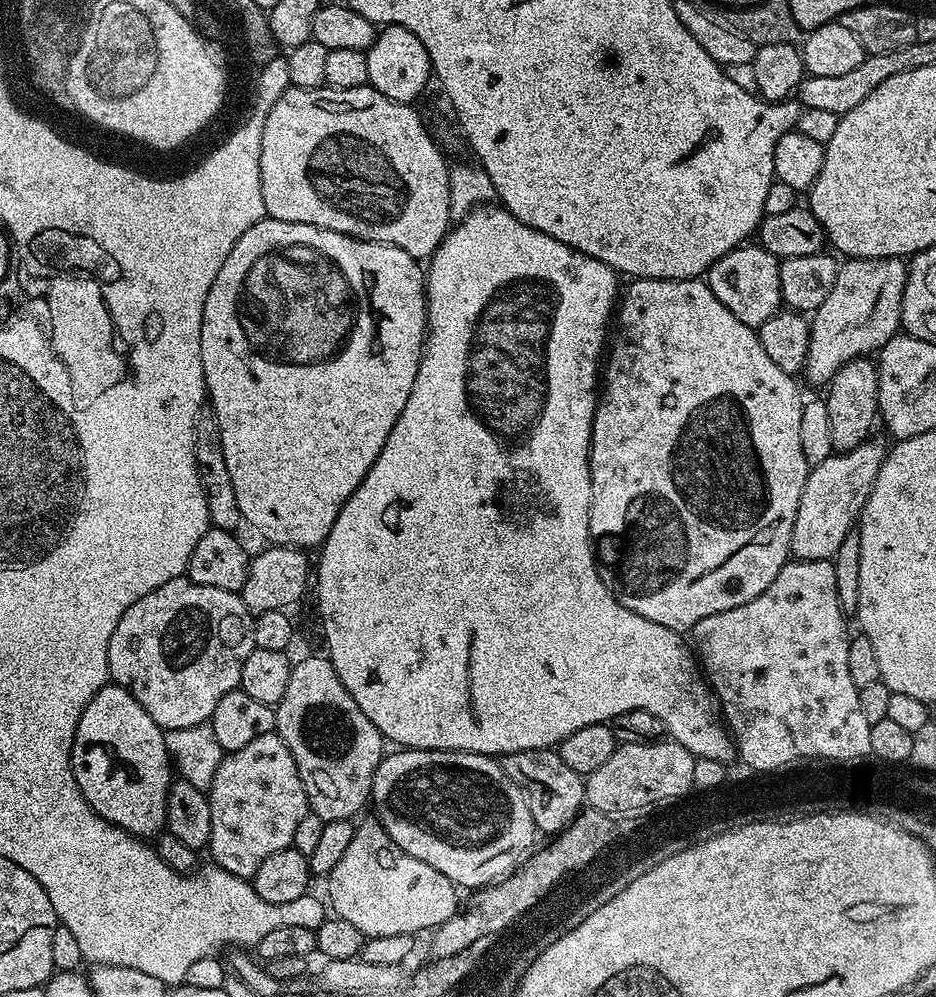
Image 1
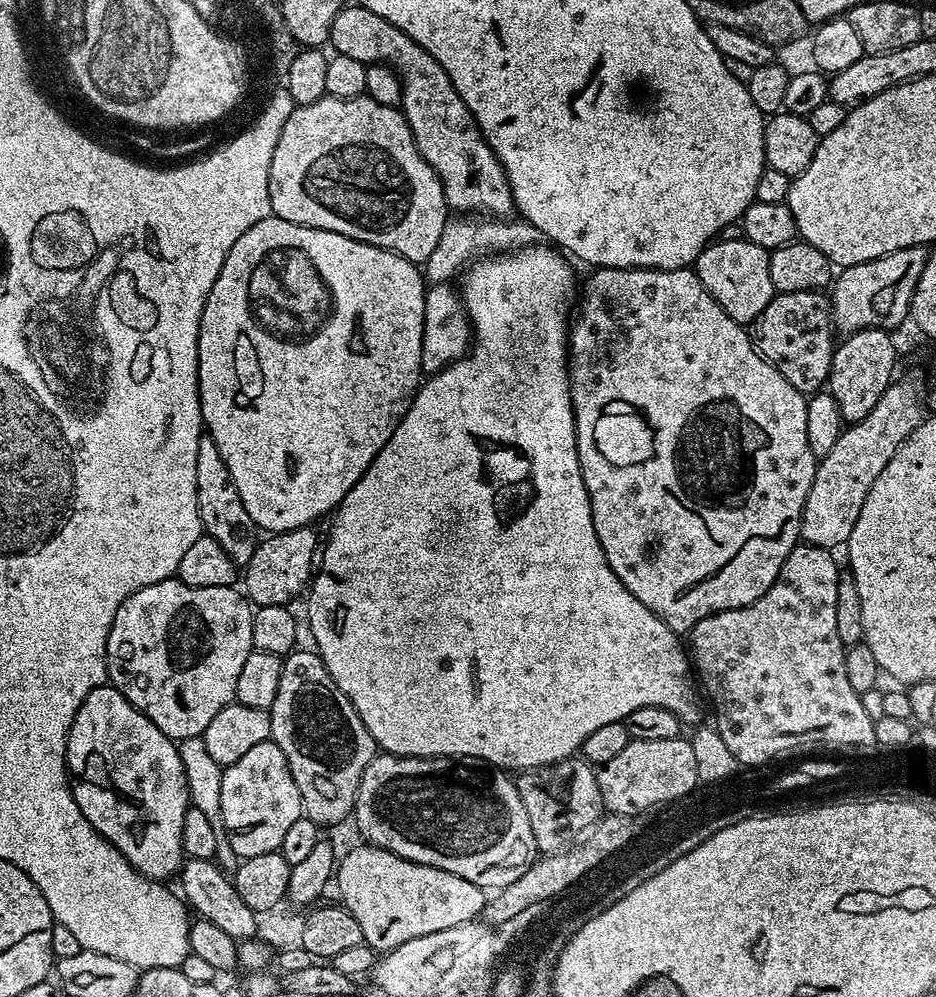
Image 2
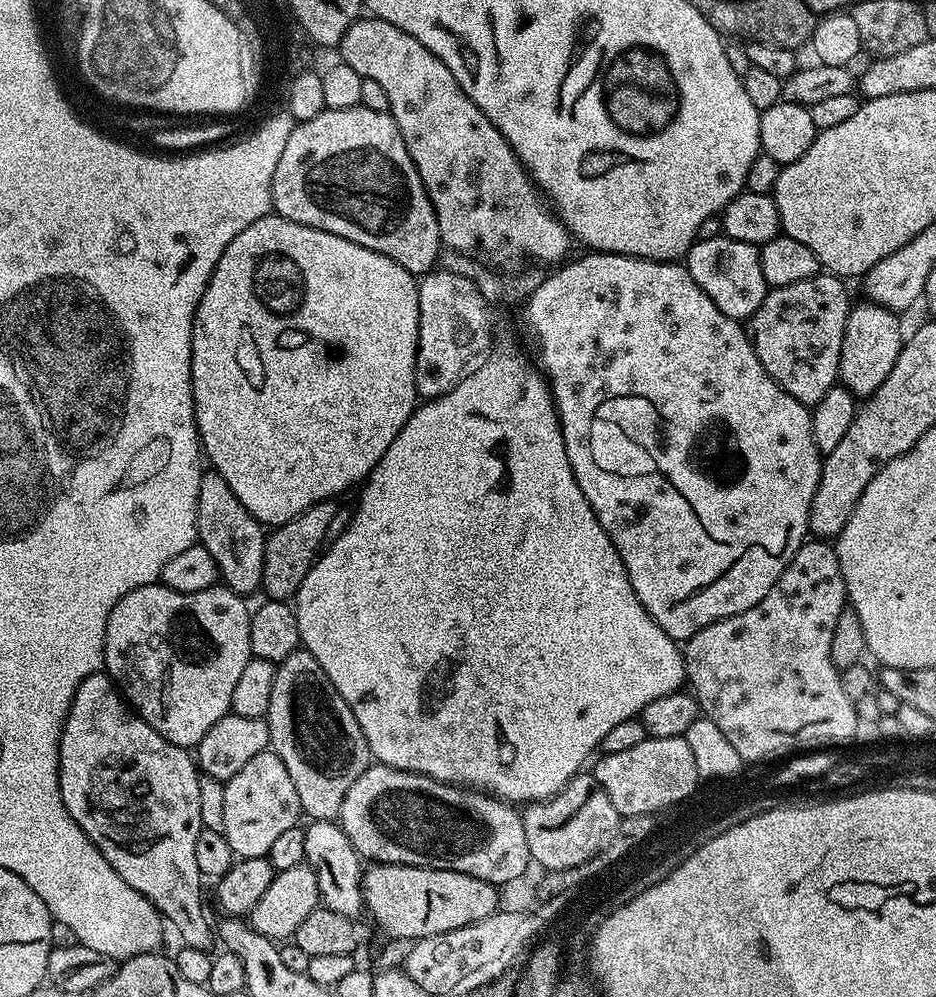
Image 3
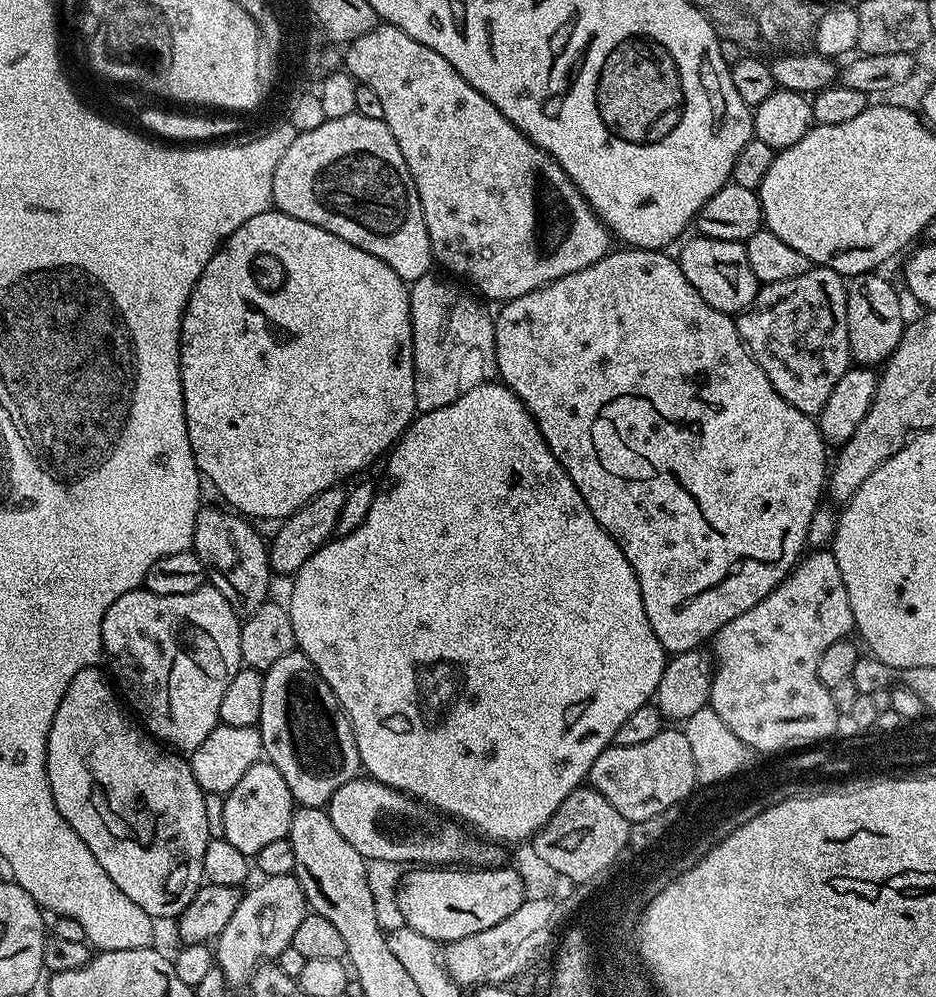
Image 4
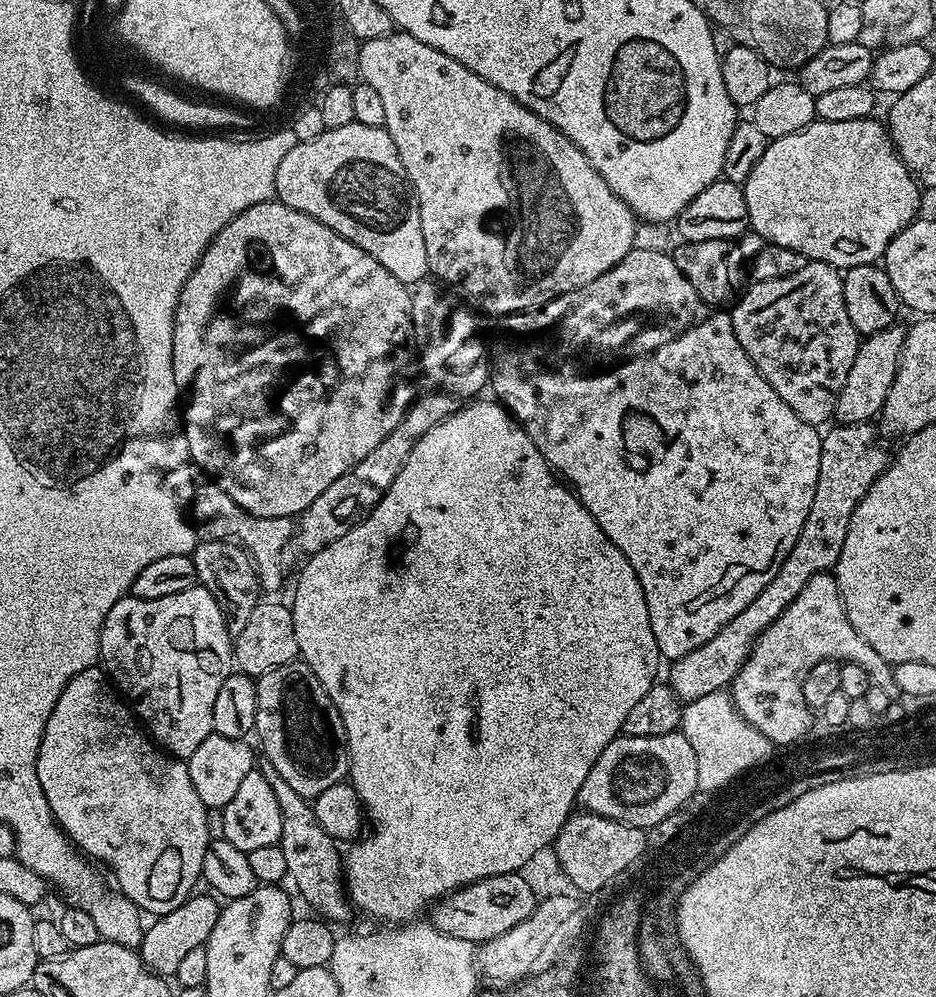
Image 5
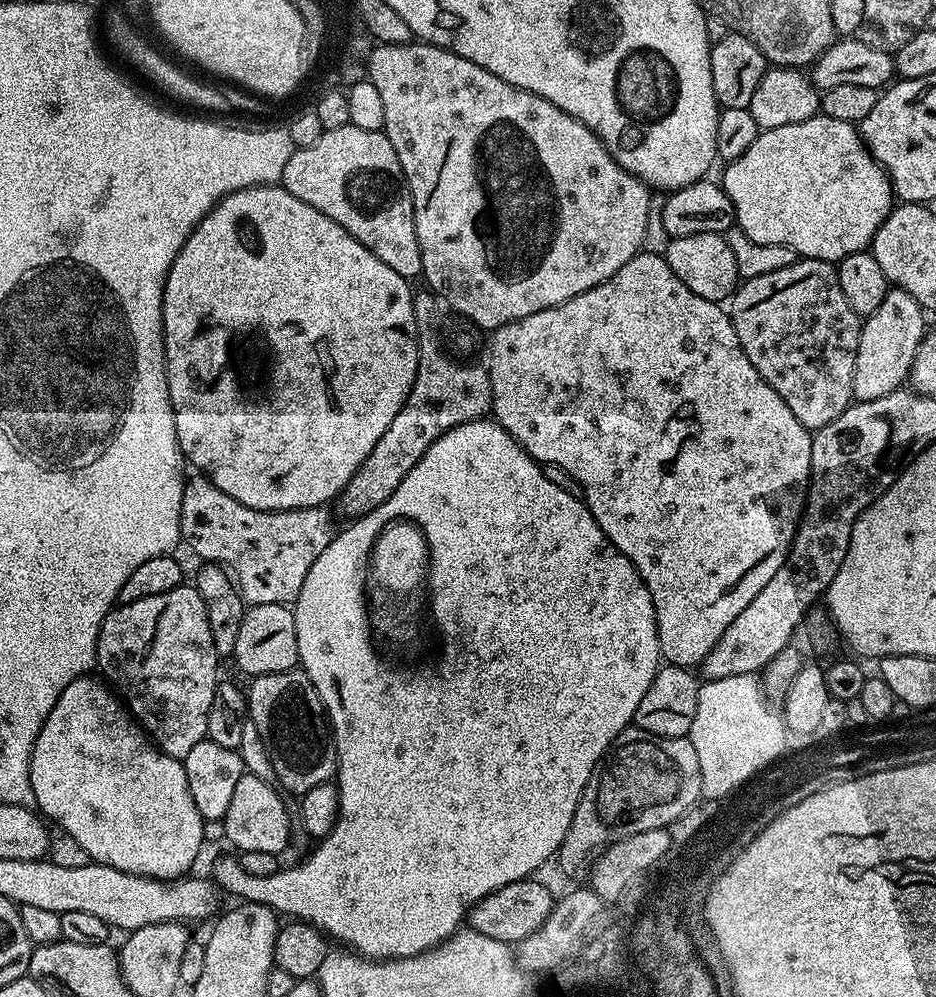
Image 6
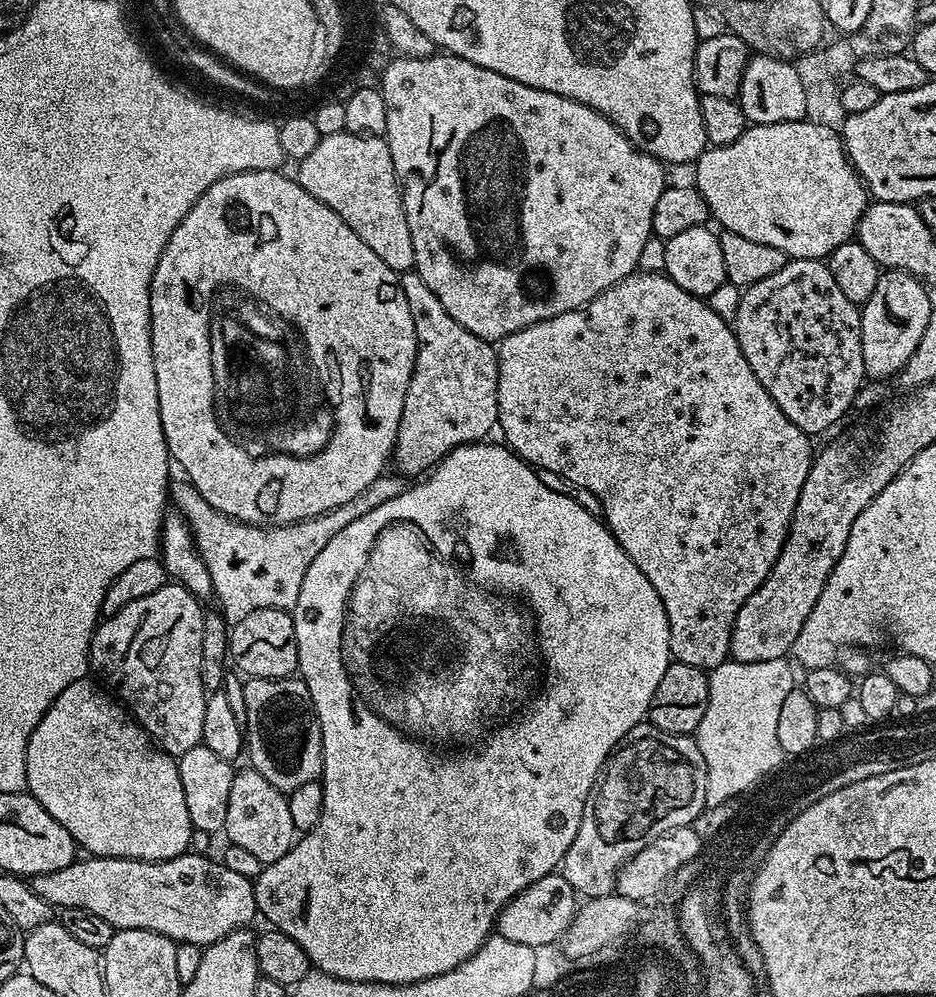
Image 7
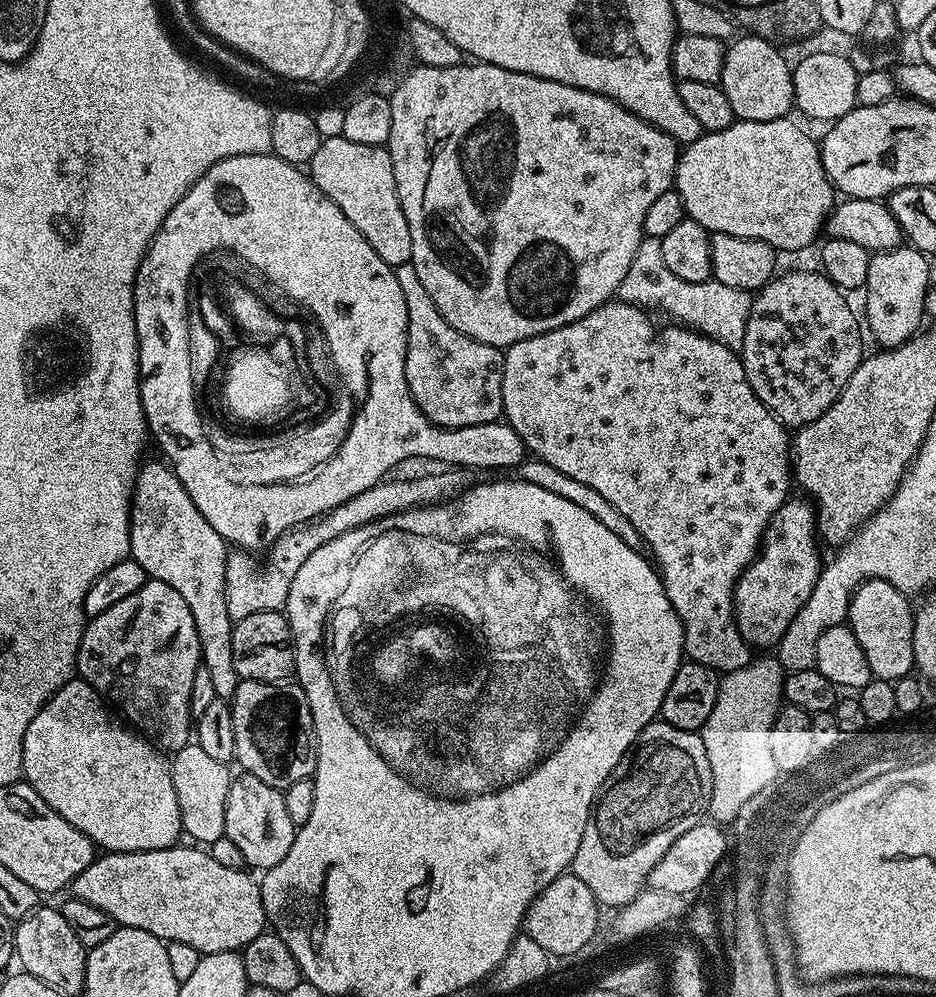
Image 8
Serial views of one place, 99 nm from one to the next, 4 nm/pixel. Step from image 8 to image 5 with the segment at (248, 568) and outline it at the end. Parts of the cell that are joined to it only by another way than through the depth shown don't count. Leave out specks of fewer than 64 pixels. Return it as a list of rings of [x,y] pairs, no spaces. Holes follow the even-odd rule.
[[[214,482],[197,485],[193,491],[190,512],[197,524],[201,537],[212,540],[229,540],[243,545],[256,565],[261,587],[265,590],[278,589],[289,576],[293,575],[296,565],[295,525],[291,517],[262,518],[243,510],[221,487]]]

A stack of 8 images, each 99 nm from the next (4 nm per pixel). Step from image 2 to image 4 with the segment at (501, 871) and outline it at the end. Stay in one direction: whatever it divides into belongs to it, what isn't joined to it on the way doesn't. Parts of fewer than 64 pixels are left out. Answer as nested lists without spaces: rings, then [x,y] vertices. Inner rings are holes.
[[[357,778],[346,782],[346,786],[338,786],[338,790],[334,790],[328,799],[326,811],[339,834],[368,862],[385,860],[388,864],[408,864],[404,866],[448,866],[453,863],[452,852],[464,852],[468,848],[469,833],[455,819],[429,808],[405,792],[394,790],[371,778]]]

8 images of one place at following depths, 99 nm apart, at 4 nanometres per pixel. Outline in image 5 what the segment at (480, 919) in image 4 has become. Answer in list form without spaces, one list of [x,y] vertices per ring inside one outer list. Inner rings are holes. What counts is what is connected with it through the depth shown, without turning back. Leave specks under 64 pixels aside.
[[[507,872],[497,876],[483,876],[473,884],[448,893],[444,899],[436,901],[430,912],[432,915],[430,920],[440,932],[479,946],[485,944],[490,938],[498,938],[498,934],[506,934],[506,930],[530,918],[537,903],[537,896],[526,878],[520,872]]]

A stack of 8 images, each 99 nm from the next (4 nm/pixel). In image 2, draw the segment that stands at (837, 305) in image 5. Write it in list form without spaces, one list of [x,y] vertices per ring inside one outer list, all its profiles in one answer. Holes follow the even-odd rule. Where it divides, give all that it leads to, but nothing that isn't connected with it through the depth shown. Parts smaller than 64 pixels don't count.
[[[823,291],[776,292],[754,322],[754,343],[761,358],[770,362],[790,386],[805,394],[821,391],[828,383],[834,351],[832,336],[832,305]]]

